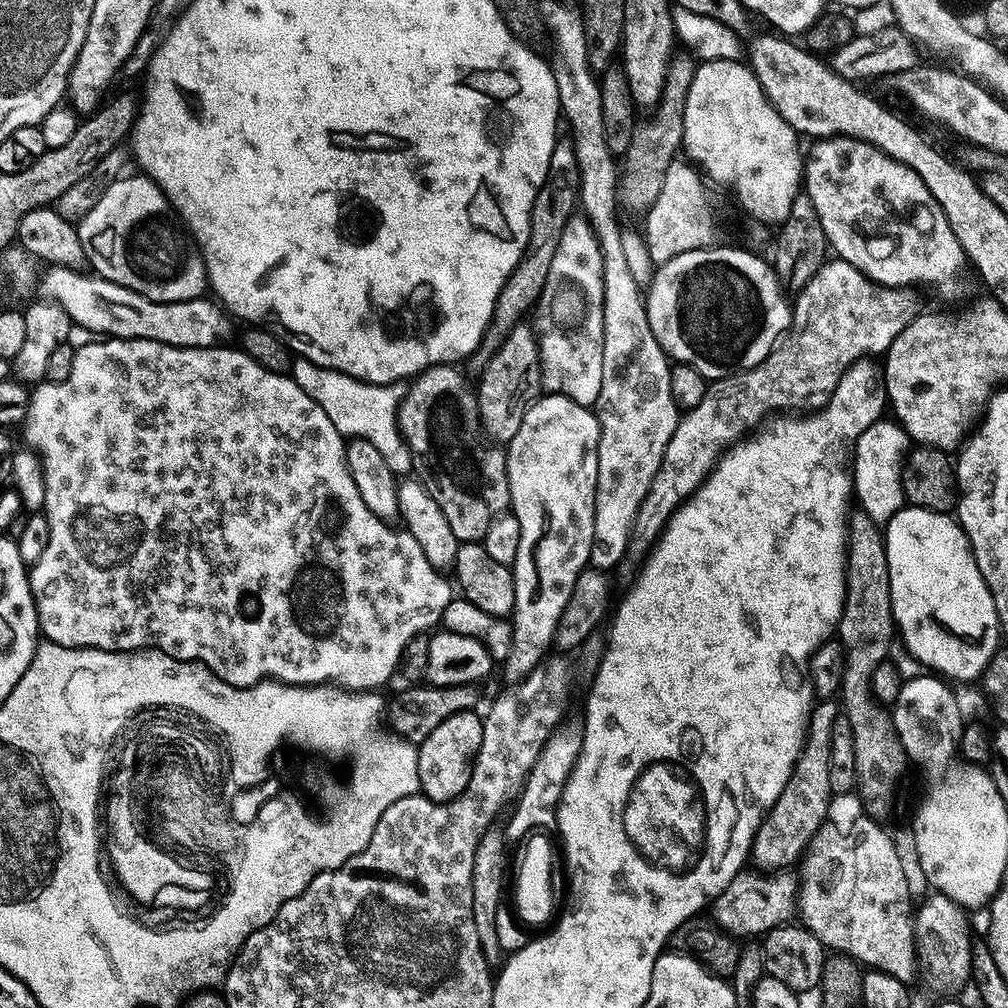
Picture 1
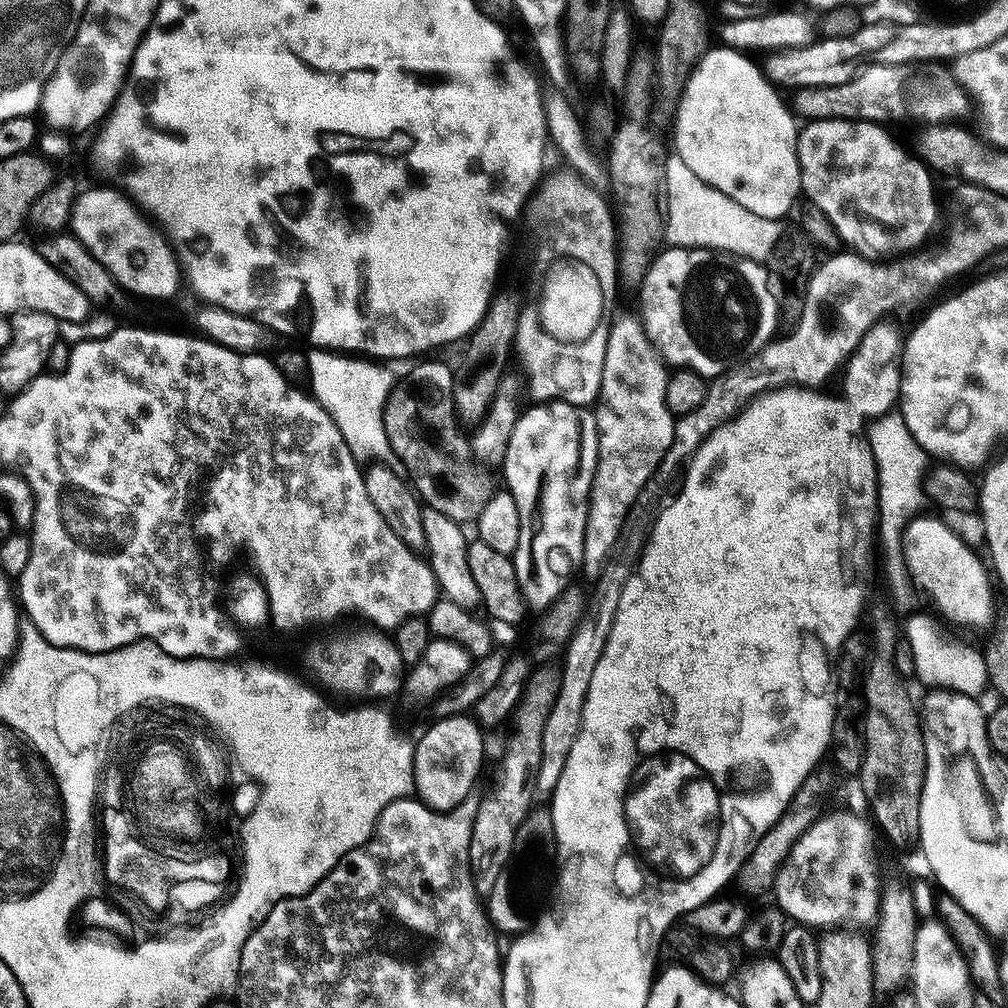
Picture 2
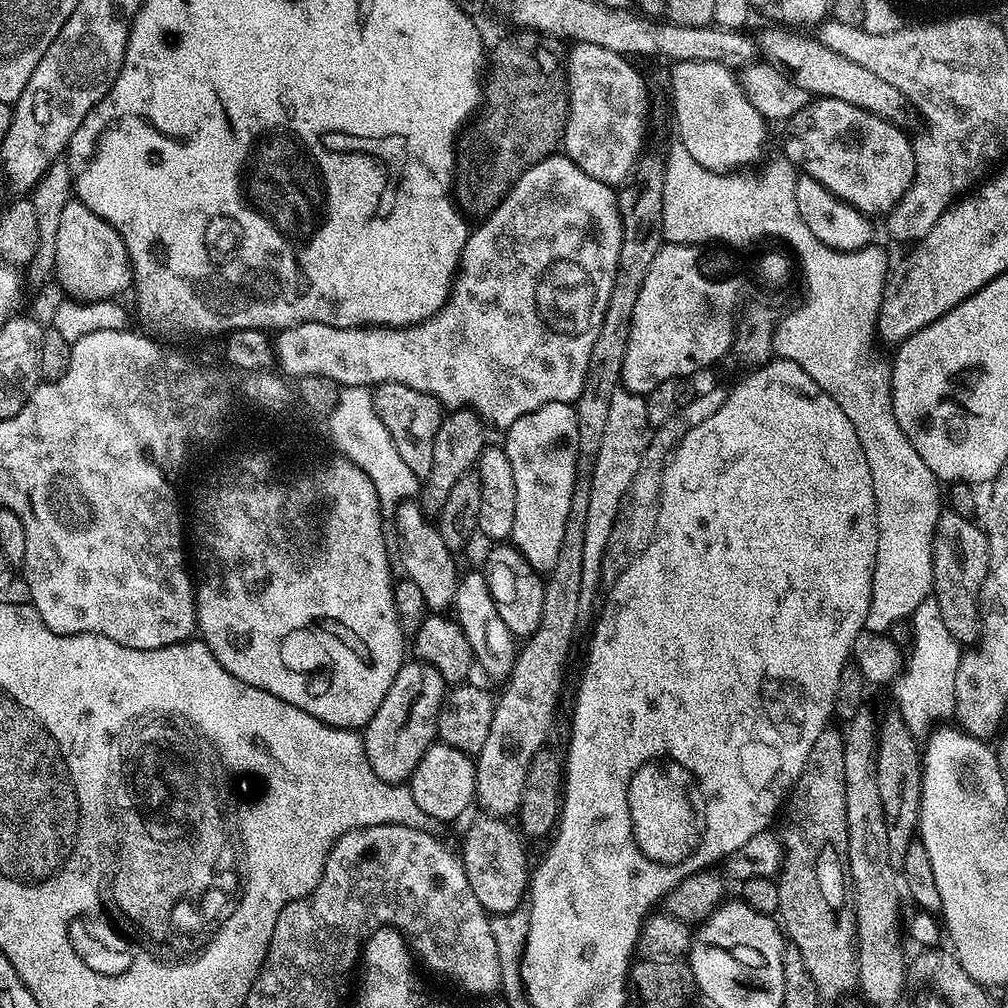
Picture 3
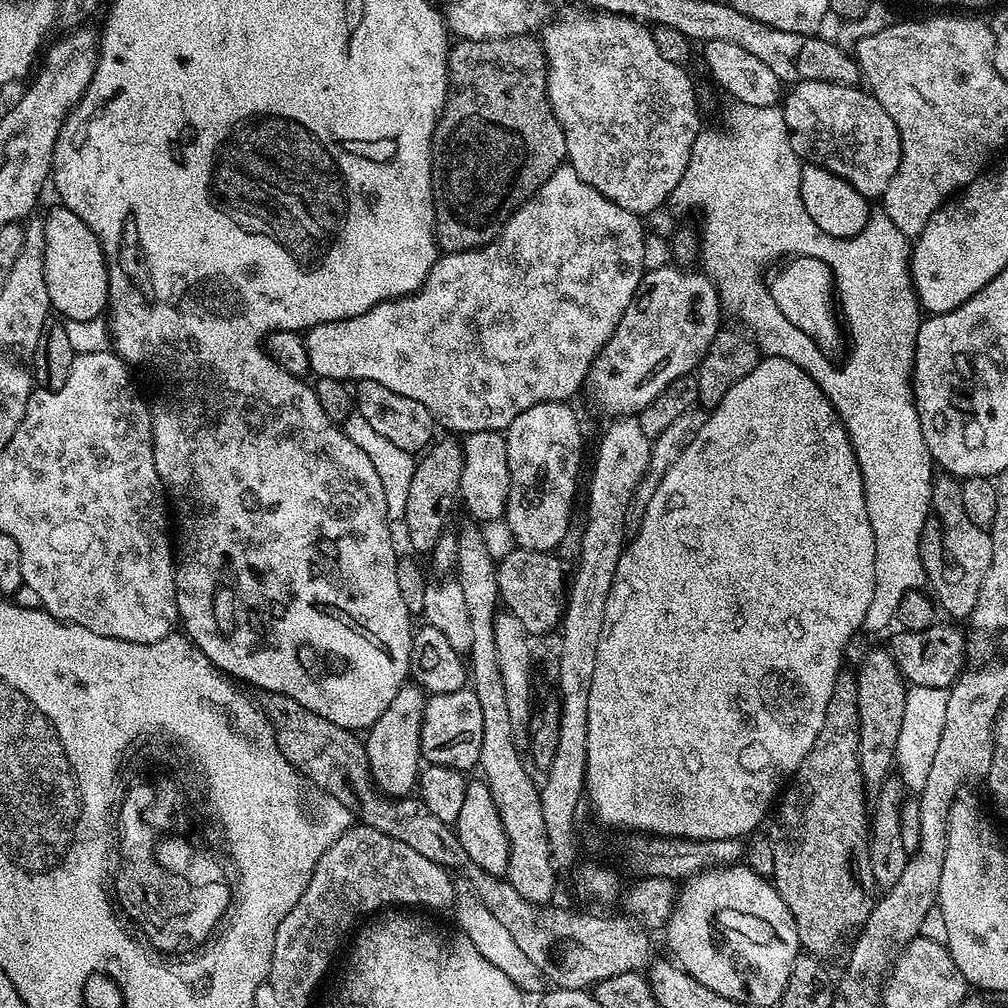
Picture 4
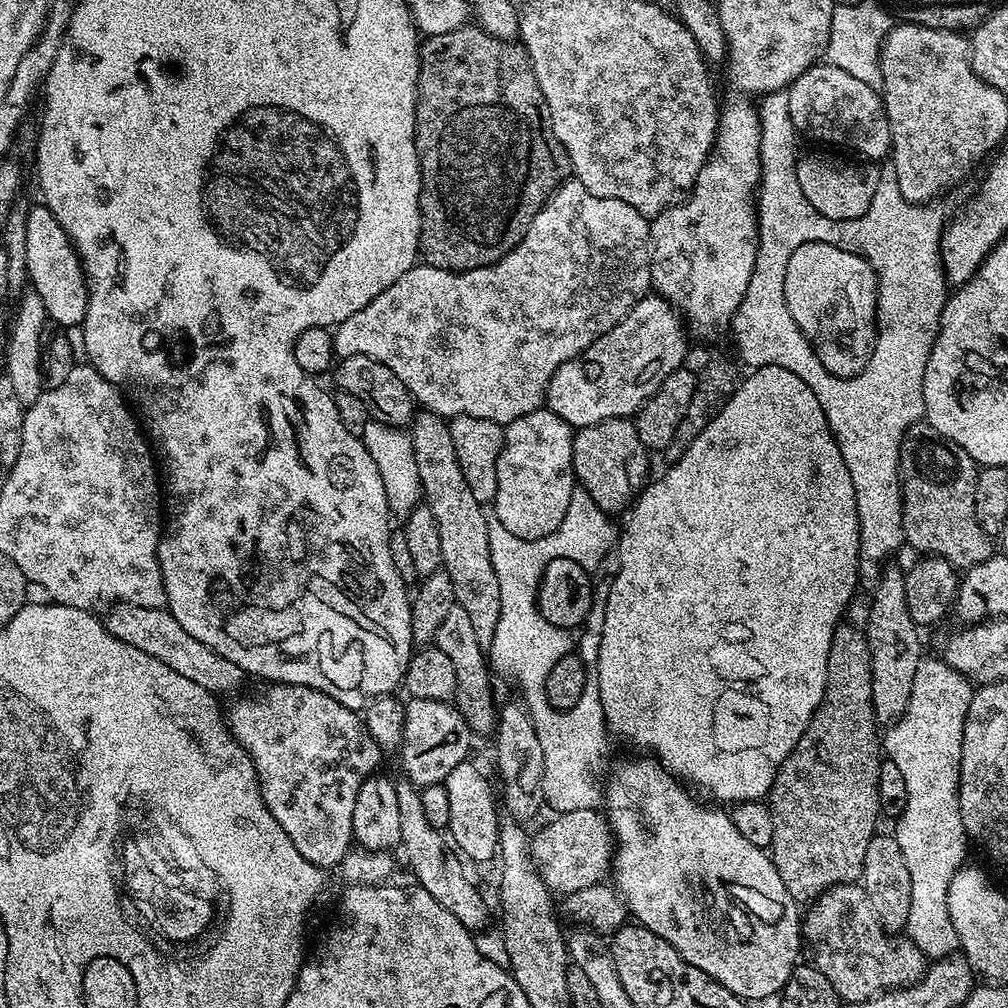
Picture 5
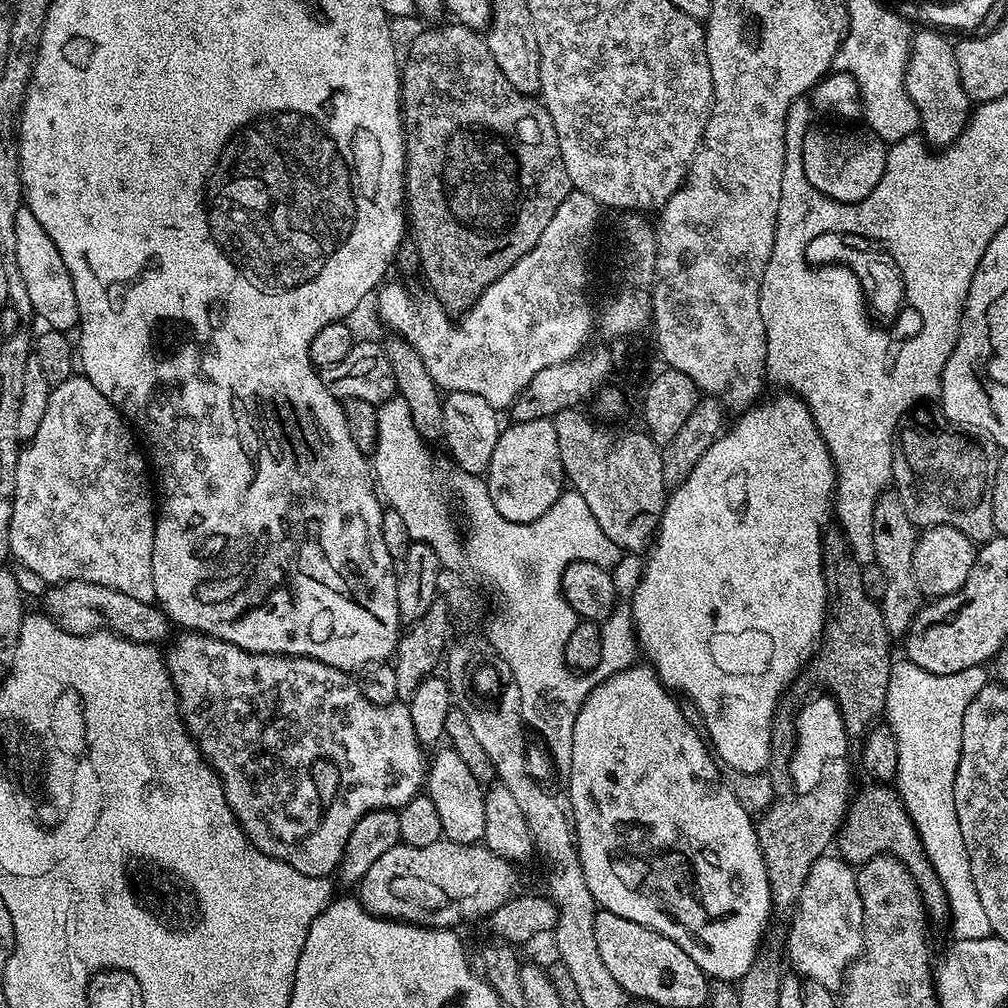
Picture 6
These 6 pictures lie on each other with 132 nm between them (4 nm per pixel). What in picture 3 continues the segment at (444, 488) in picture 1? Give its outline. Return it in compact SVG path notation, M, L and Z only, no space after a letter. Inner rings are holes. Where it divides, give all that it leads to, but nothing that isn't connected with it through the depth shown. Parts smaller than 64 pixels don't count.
M405 384L375 385L372 401L378 418L382 418L382 426L390 430L390 438L394 438L394 446L398 446L402 462L406 462L416 476L428 476L430 466L434 466L434 434L438 434L438 426L446 415L444 405L438 402L438 398Z

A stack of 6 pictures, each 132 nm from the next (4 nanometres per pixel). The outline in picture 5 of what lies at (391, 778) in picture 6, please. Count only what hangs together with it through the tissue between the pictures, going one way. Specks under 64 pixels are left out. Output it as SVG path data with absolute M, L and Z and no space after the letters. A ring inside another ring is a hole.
M272 682L257 700L236 704L227 709L226 723L232 737L250 754L256 777L260 779L260 793L274 814L274 822L286 830L298 854L304 860L325 870L335 869L353 847L352 811L362 782L377 771L382 749L368 732L359 711L334 702L327 692L297 684ZM413 700L404 705L404 741L398 749L403 775L421 789L443 784L454 766L469 759L474 733L455 703L446 700Z

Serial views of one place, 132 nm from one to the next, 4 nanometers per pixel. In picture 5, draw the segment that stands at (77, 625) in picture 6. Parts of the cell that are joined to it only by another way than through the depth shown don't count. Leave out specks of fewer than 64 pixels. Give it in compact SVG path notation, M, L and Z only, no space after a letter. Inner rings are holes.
M116 602L108 610L108 617L103 617L102 623L109 634L126 642L126 646L134 646L134 650L142 650L142 654L150 654L150 658L158 658L158 662L166 662L170 670L182 674L182 678L190 678L190 682L202 686L202 690L223 698L227 692L238 691L246 681L246 673L234 666L234 662L222 658L222 654L198 642L198 638L186 634L178 618L174 618L167 607L150 608Z

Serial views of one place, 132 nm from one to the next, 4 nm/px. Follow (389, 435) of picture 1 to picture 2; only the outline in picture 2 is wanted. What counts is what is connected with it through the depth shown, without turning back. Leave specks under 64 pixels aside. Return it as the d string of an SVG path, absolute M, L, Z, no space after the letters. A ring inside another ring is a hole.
M312 350L307 353L308 357L308 380L312 389L311 395L323 406L326 414L330 414L330 418L334 422L334 426L338 426L338 430L342 434L342 438L346 442L346 446L350 446L352 455L357 461L372 460L368 462L384 462L392 456L392 447L388 445L386 438L386 426L384 425L384 403L386 398L391 394L394 387L394 379L392 380L391 367L385 366L380 362L368 360L351 360L348 356L339 356L336 352L320 352L324 350Z

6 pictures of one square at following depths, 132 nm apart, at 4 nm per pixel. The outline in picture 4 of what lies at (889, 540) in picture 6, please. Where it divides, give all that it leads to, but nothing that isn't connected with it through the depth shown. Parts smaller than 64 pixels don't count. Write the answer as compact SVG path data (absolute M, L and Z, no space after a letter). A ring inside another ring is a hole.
M873 647L864 655L856 672L858 686L858 754L862 778L869 793L880 791L880 785L893 771L898 746L898 733L902 730L902 714L906 714L908 688L894 658L888 650Z

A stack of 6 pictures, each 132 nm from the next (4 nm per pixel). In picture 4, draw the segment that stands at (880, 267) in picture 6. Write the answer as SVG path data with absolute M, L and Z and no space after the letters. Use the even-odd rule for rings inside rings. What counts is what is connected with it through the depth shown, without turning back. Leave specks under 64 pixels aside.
M786 256L782 264L788 269L780 276L781 288L778 288L780 308L790 312L792 322L806 330L806 340L812 344L818 356L830 366L830 370L844 372L854 354L854 338L842 298L842 288L832 286L828 282L828 270L820 263L814 262L814 258Z

